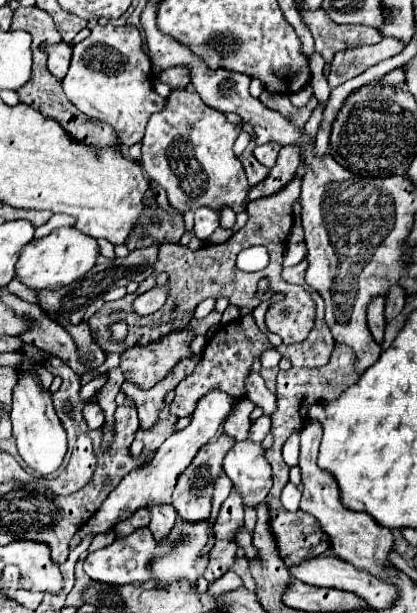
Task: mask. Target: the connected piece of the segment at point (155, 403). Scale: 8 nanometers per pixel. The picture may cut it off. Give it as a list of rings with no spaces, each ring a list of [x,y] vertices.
[[[198,356],[184,358],[162,382],[158,382],[150,390],[140,390],[140,388],[136,388],[130,382],[124,382],[122,384],[122,390],[136,402],[136,410],[138,410],[138,418],[140,418],[140,428],[142,430],[150,430],[150,428],[156,426],[158,414],[164,408],[164,396],[170,390],[174,390],[178,386],[178,382],[182,378],[186,378],[194,370],[194,366],[198,364],[198,360],[200,360]]]

